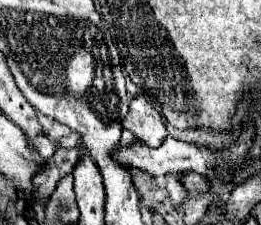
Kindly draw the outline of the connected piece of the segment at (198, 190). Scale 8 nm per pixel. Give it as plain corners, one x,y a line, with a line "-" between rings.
194,172
182,174
180,182
184,184
184,188
186,188
192,196
204,196
204,194
208,194
208,192
210,192
210,188
208,188
208,184
206,184
204,176
198,176
198,174
194,174

